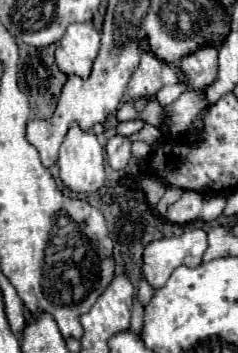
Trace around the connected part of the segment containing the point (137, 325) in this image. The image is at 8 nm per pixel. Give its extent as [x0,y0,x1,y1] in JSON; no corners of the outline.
[130,300,144,336]

